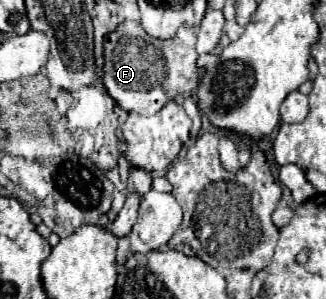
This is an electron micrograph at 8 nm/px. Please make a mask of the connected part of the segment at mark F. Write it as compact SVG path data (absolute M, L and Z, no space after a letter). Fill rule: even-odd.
M123 22L111 36L105 36L103 42L103 84L107 94L123 108L125 112L135 114L155 114L163 104L173 100L179 94L191 94L199 86L199 54L195 52L195 36L193 26L183 26L177 34L165 42L151 38L141 24ZM167 70L167 72L161 72Z

